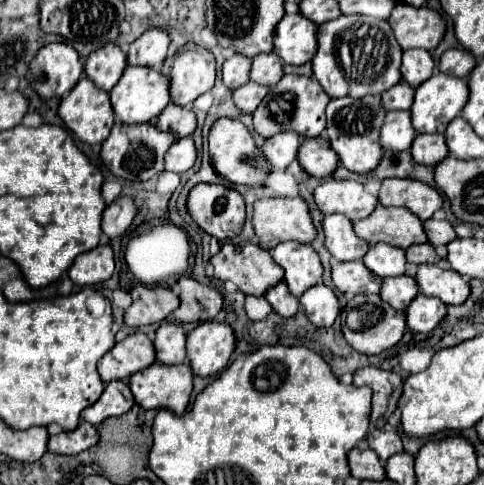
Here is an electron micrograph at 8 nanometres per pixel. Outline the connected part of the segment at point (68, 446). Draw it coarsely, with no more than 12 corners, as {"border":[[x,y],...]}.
{"border":[[80,421],[76,431],[48,439],[48,451],[76,455],[98,441],[96,427]]}

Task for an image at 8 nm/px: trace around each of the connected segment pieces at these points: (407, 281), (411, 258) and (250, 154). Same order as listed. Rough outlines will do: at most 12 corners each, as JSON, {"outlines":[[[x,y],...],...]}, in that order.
{"outlines":[[[414,277],[382,281],[380,297],[404,311],[416,295]],[[430,243],[406,249],[408,263],[434,263],[436,251]],[[236,119],[208,133],[212,167],[230,183],[258,185],[266,159]]]}

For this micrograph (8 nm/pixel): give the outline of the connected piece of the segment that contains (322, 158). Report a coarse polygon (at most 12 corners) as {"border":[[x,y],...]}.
{"border":[[328,137],[302,141],[298,163],[310,177],[330,177],[338,157]]}

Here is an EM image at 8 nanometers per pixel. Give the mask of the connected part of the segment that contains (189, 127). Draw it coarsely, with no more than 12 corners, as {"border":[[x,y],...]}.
{"border":[[170,103],[158,115],[156,127],[176,139],[194,133],[196,115]]}

